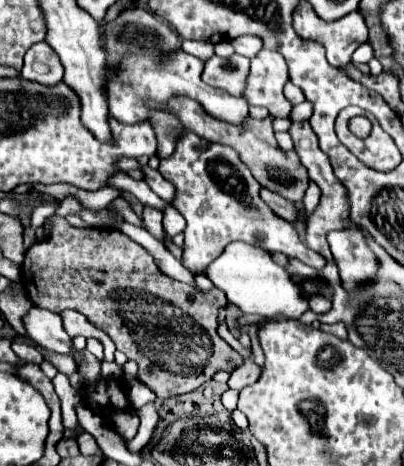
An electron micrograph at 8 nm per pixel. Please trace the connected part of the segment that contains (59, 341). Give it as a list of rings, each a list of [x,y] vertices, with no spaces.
[[[32,307],[28,311],[28,315],[24,317],[24,325],[26,325],[28,335],[38,345],[42,345],[44,349],[50,349],[54,353],[60,353],[60,355],[70,355],[76,361],[76,367],[80,369],[82,353],[74,349],[72,339],[68,337],[68,333],[62,327],[60,315],[40,309],[40,307]]]

